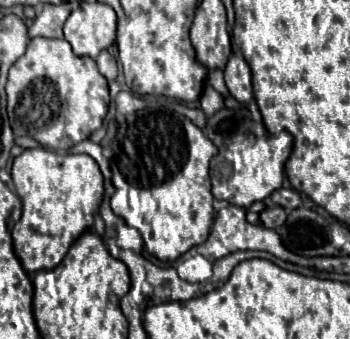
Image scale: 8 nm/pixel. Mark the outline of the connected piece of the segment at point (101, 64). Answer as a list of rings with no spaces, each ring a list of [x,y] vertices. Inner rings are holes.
[[[102,50],[102,52],[98,54],[96,64],[98,64],[100,74],[102,74],[102,76],[104,76],[108,82],[116,80],[116,60],[114,60],[114,58],[108,54],[108,50]]]

